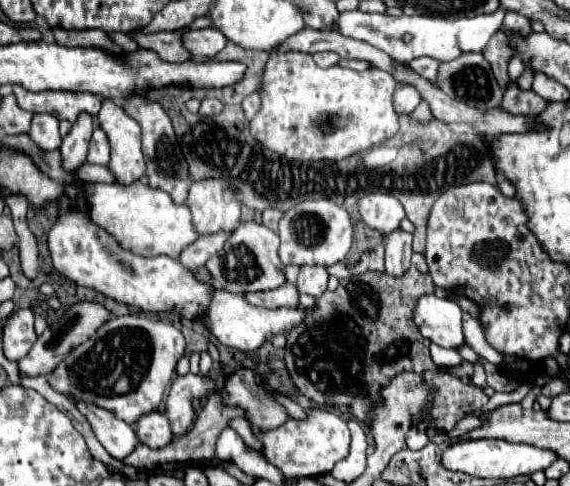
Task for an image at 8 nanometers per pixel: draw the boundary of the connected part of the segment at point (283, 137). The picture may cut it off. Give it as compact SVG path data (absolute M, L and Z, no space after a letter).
M285 51L285 53L271 53L267 65L265 65L265 73L263 73L263 79L261 79L261 111L255 115L255 119L251 121L251 135L261 143L265 145L267 149L271 149L273 153L289 159L289 161L341 161L353 153L359 153L359 151L365 151L365 149L371 149L375 145L381 145L383 141L391 139L397 129L399 129L399 117L393 109L393 91L395 91L395 79L391 73L387 71L381 71L381 69L367 69L367 71L355 71L355 69L345 69L345 67L339 67L339 65L333 65L333 67L319 67L313 57L309 53L301 53L301 51Z

